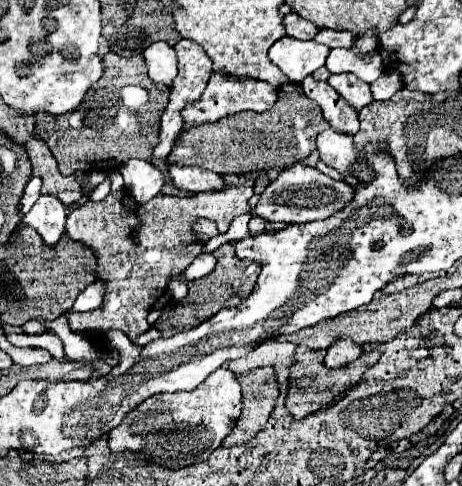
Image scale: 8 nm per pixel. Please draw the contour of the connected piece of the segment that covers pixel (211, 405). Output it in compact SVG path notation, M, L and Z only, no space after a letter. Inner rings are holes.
M219 367L213 375L209 375L201 387L197 387L191 392L158 393L149 397L149 401L143 401L125 421L117 427L111 429L109 433L109 449L113 453L117 451L135 451L135 453L145 453L155 457L155 453L169 457L169 467L171 469L183 469L195 463L203 463L209 459L209 455L221 447L223 439L233 431L239 415L241 415L241 385L231 369Z

